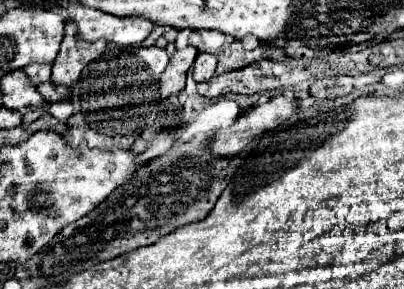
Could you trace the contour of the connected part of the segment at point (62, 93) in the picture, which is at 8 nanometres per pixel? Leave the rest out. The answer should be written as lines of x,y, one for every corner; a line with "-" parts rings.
42,82
40,86
36,86
38,92
42,94
42,98
48,102
48,104
54,104
54,102
68,102
68,88
58,88
58,86
52,86
50,82

